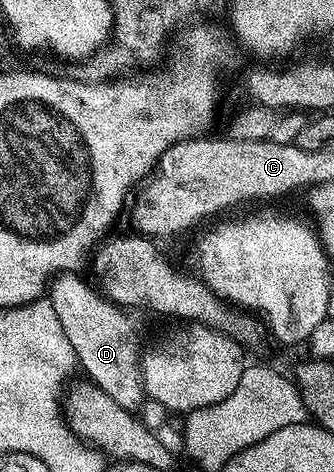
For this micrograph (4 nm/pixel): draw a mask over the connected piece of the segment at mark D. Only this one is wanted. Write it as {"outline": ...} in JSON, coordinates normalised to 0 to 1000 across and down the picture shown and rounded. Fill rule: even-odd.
{"outline":[[[192,578],[147,608],[147,640],[183,676],[186,695],[219,735],[228,767],[308,833],[395,875],[437,856],[425,786],[425,746],[410,706],[365,653],[260,604],[234,581]]]}

